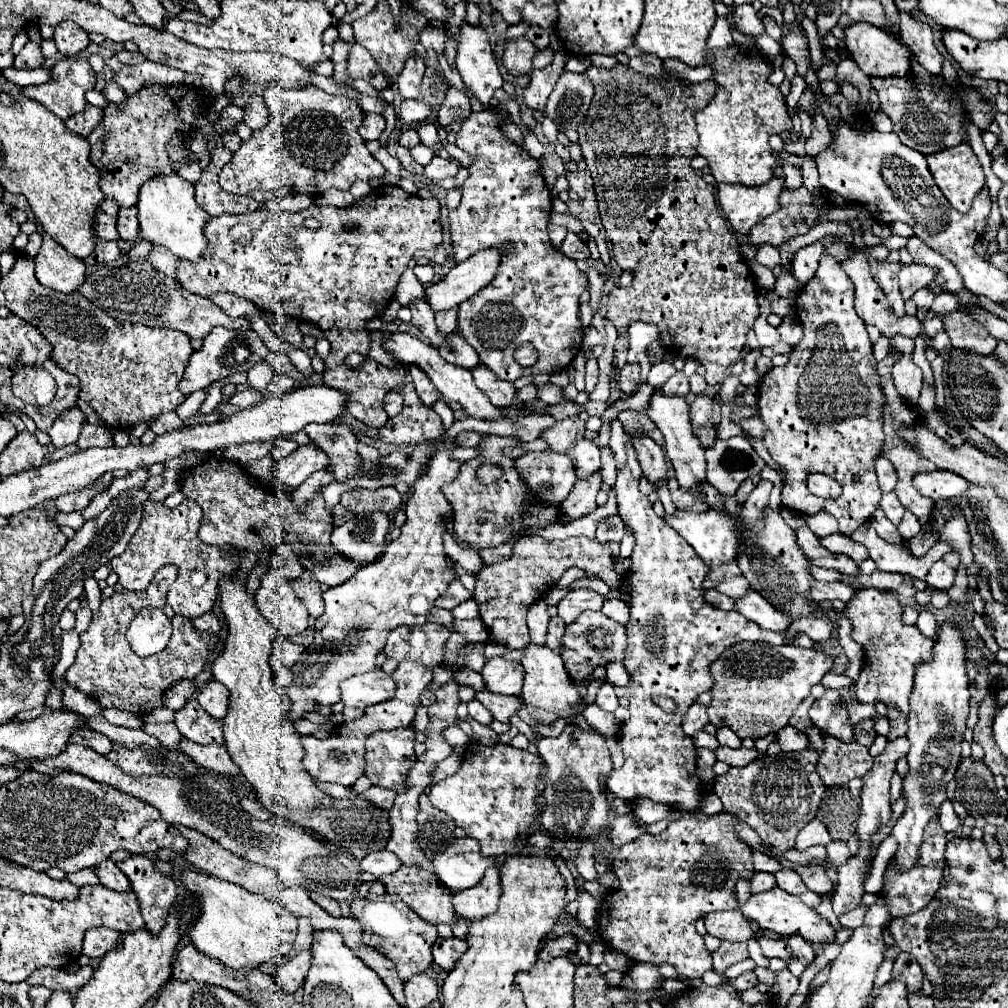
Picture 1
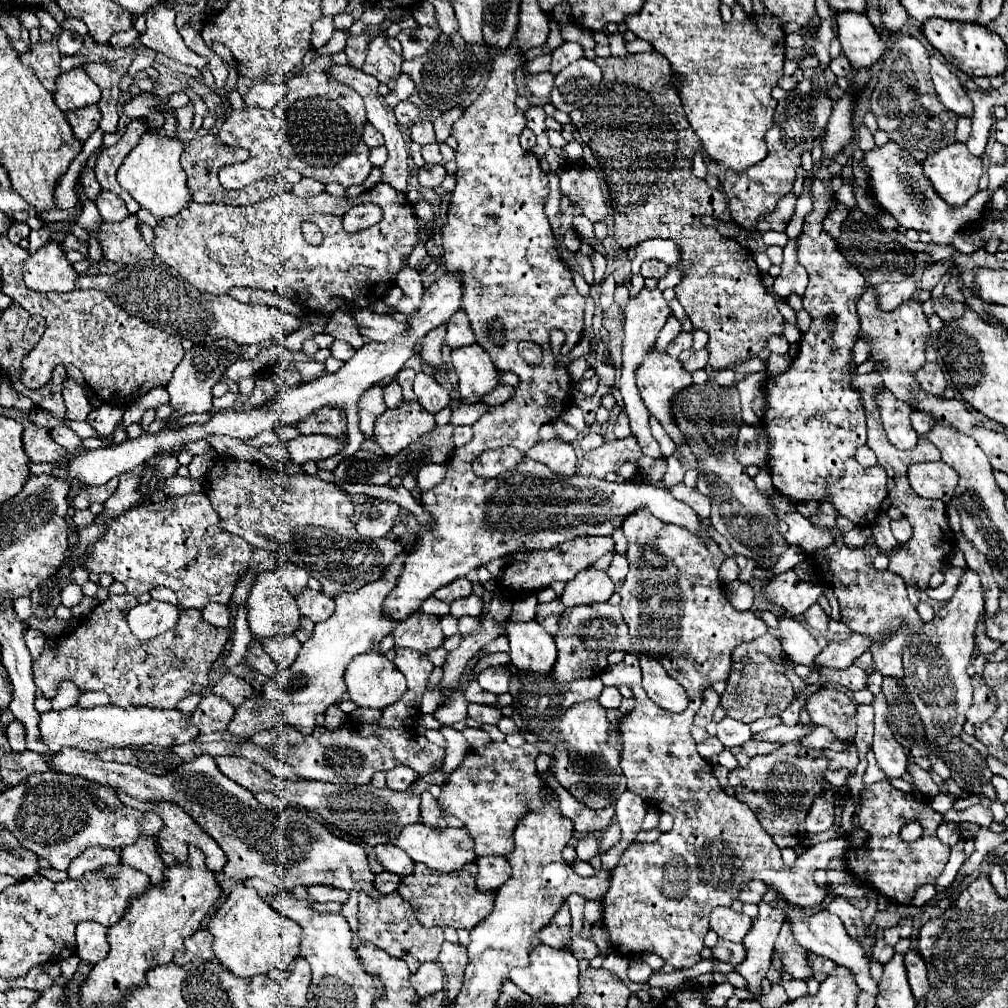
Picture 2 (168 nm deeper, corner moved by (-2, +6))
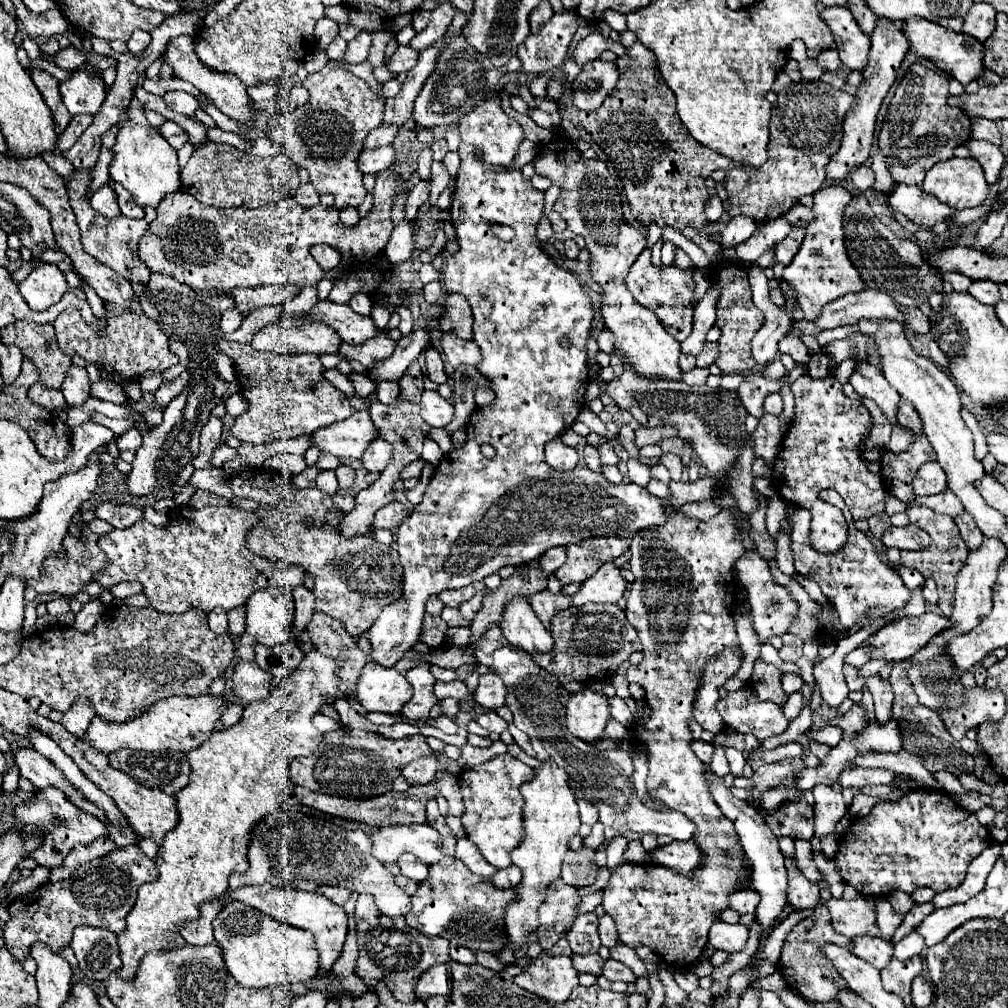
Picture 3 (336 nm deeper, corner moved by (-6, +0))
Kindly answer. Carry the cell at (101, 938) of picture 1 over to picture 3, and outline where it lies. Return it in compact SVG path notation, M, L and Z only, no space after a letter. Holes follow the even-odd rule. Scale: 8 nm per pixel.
M75 928L71 948L79 960L81 972L91 980L105 980L109 972L121 966L117 936L105 928Z

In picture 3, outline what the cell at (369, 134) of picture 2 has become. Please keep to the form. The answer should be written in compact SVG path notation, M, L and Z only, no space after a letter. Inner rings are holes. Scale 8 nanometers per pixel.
M381 146L375 150L363 150L357 166L363 174L377 174L381 170L387 170L395 158L395 152L391 146Z

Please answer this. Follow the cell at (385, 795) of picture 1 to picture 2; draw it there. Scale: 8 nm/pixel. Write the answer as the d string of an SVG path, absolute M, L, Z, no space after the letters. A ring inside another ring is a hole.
M397 766L397 768L393 768L393 770L387 772L387 788L397 790L397 792L407 790L407 786L409 786L415 778L417 778L417 772L413 772L413 770L407 768L407 766Z

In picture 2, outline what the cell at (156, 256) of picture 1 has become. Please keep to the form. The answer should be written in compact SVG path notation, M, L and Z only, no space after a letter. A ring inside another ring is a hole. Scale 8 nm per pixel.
M127 216L123 222L103 222L99 230L101 252L107 260L135 264L155 260L153 228L143 224L137 216Z

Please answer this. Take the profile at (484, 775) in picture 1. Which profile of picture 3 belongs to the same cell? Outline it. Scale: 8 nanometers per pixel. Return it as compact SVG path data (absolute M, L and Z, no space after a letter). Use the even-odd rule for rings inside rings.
M501 754L485 764L479 764L475 770L465 770L461 774L461 796L465 804L465 814L461 818L467 838L479 848L489 864L495 868L511 866L511 850L521 844L521 812L523 796L519 786L533 778L533 768L525 766L509 754Z

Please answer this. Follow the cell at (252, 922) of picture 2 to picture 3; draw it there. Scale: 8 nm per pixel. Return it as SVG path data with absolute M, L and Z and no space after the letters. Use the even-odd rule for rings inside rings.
M229 902L213 920L213 928L229 972L245 988L307 982L319 974L319 952L309 932L279 922L243 902Z

